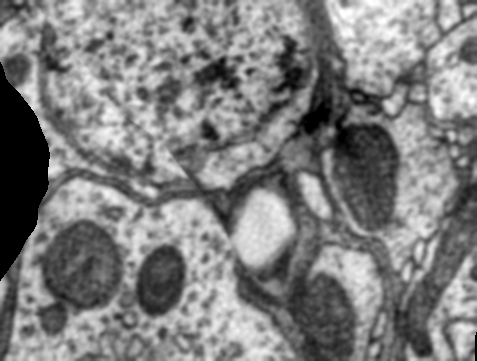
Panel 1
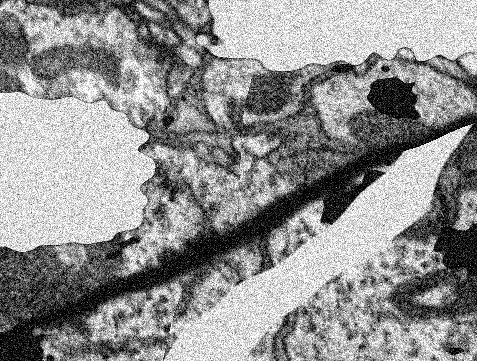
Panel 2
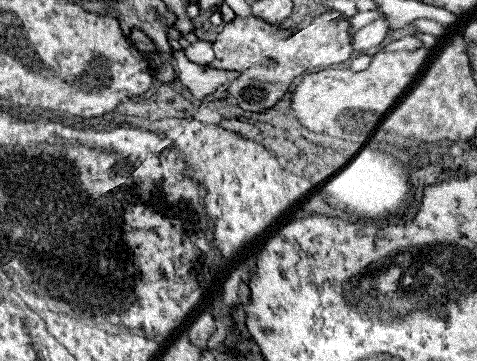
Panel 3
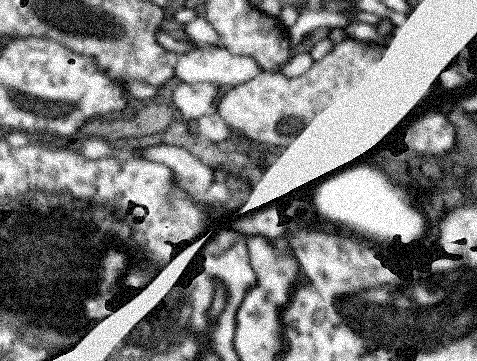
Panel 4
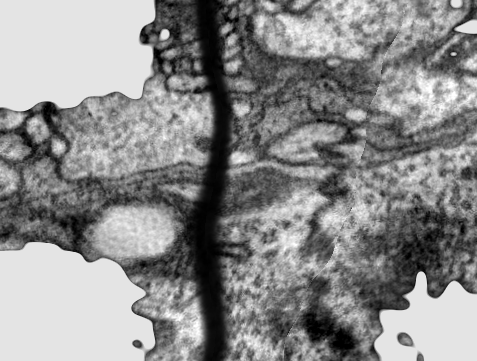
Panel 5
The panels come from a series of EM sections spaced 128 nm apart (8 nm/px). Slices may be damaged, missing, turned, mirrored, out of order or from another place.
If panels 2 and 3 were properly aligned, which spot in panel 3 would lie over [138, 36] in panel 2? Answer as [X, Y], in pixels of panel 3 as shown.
[130, 31]

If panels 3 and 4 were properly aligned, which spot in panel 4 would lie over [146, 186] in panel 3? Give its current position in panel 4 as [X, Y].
[114, 236]

